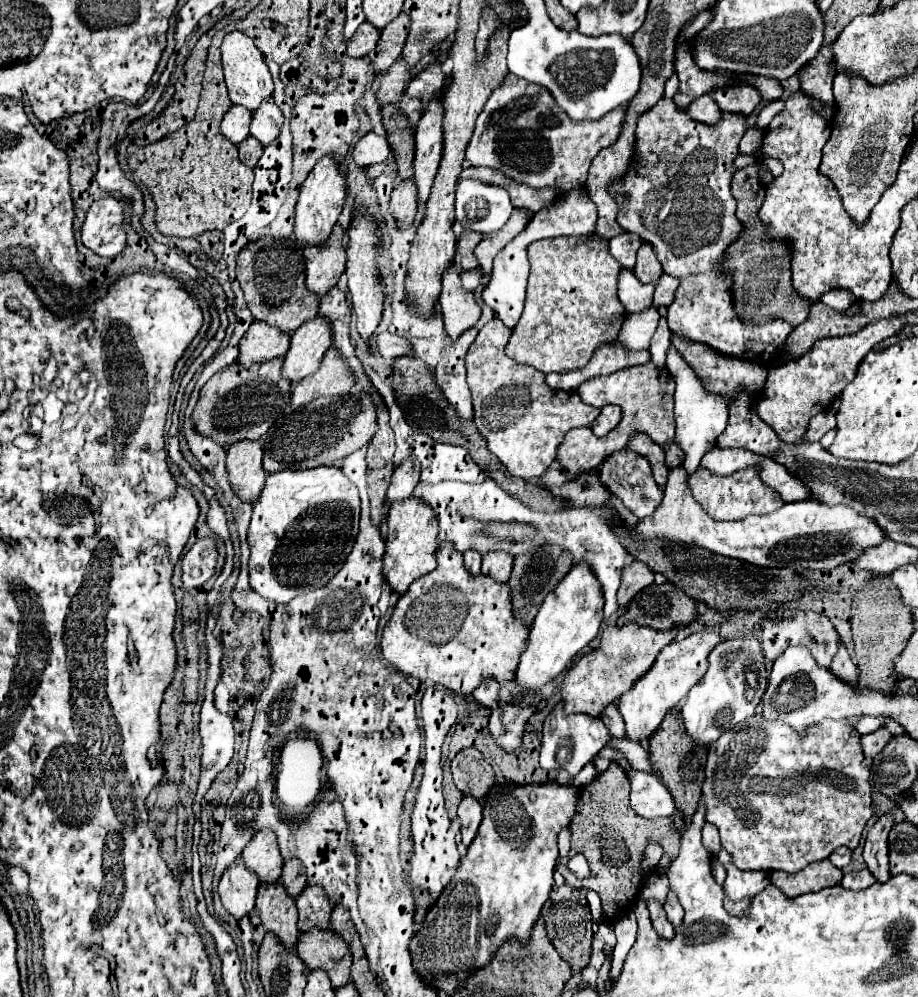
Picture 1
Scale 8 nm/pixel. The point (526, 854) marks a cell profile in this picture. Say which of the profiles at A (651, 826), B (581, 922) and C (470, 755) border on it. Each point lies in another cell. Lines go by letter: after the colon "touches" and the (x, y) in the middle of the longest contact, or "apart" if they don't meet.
A: touches (575, 807)
B: touches (545, 901)
C: touches (488, 791)

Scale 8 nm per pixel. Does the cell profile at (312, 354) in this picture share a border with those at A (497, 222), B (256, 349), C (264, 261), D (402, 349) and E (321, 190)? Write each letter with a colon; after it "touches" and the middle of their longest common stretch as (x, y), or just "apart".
A: apart
B: touches (289, 345)
C: touches (304, 322)
D: apart
E: apart

